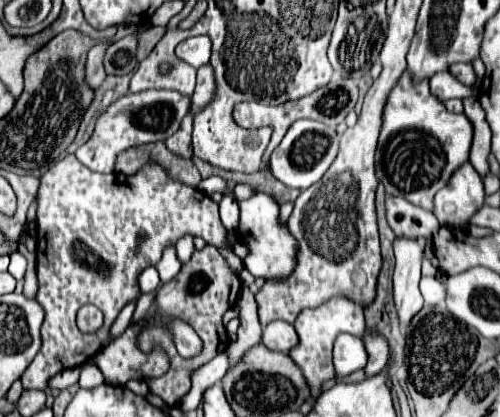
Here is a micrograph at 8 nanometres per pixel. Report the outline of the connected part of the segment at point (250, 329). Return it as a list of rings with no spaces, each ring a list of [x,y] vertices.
[[[243,286],[241,292],[237,294],[237,308],[239,308],[241,326],[237,330],[237,342],[229,346],[229,364],[237,364],[237,360],[241,360],[241,352],[247,352],[249,348],[261,342],[257,302],[255,302],[255,294],[247,286]]]

